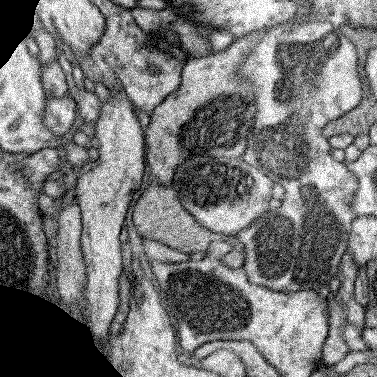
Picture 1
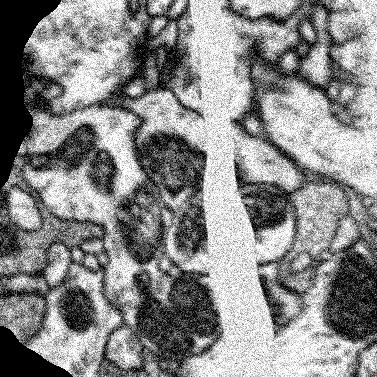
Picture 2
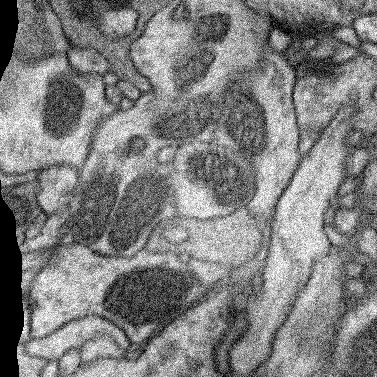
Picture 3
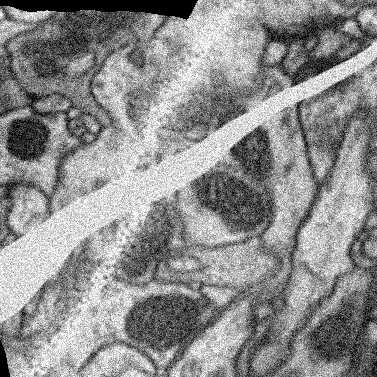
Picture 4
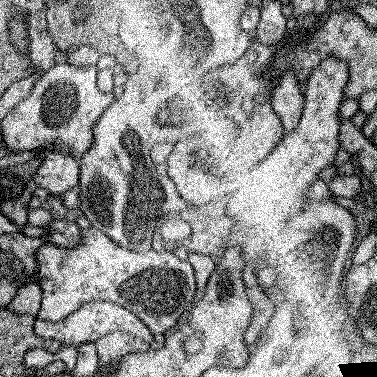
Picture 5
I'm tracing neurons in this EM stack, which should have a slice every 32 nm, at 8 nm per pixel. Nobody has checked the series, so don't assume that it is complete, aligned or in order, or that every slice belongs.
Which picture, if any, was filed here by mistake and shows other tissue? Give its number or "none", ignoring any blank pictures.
none

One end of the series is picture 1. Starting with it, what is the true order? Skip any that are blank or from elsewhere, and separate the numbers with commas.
1, 2, 3, 4, 5

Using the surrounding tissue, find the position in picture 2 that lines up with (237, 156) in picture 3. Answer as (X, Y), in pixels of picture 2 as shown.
(197, 192)

